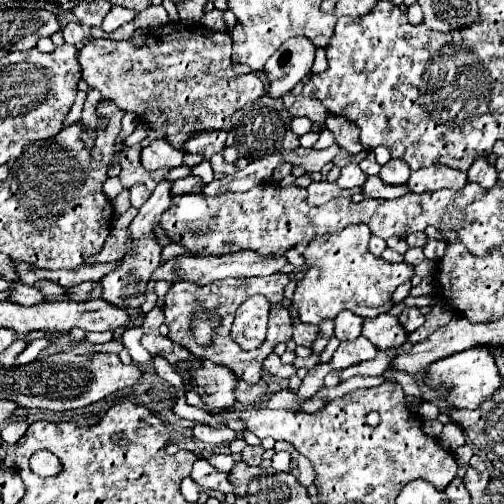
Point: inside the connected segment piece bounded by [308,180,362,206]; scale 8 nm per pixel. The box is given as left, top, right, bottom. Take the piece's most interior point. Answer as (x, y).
(319, 193)

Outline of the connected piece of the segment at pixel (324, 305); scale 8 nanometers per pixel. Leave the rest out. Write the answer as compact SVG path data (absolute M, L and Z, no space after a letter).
M350 224L340 234L318 236L308 244L308 248L304 252L306 270L304 270L302 280L296 284L296 292L294 292L294 306L298 308L300 320L304 324L320 324L322 320L334 320L338 316L338 312L342 312L342 310L350 310L360 318L376 318L376 316L392 310L392 306L394 306L392 294L402 282L412 278L412 268L404 262L390 264L382 258L372 256L368 249L371 236L371 230L366 224Z

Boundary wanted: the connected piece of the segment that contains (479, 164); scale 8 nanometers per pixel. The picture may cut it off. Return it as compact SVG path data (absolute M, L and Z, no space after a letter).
M476 158L472 168L468 170L468 182L476 182L482 188L492 188L498 182L498 172L486 158Z

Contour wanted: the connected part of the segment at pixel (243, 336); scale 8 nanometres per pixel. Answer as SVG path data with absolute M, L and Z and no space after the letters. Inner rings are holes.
M264 296L248 298L238 310L232 324L232 338L244 348L254 350L266 338L270 302Z

